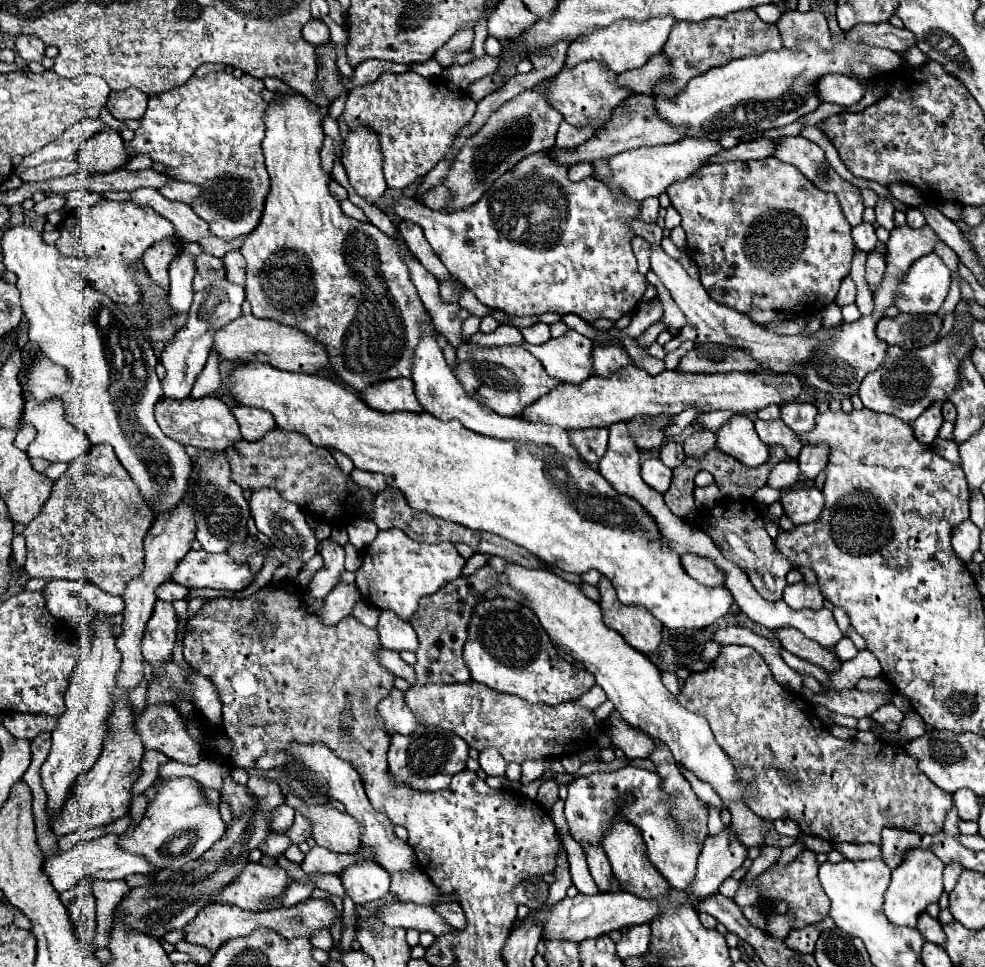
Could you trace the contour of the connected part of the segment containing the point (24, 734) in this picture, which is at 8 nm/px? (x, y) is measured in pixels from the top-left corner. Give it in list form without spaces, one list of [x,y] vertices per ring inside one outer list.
[[[10,712],[2,716],[2,726],[16,738],[32,740],[42,732],[52,732],[58,724],[58,716],[34,716],[34,714],[20,714]]]

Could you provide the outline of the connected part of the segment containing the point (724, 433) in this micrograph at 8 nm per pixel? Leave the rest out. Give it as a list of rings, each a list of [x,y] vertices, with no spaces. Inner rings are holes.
[[[744,414],[732,416],[732,420],[718,430],[716,446],[750,468],[768,462],[768,446],[758,438],[752,420]]]

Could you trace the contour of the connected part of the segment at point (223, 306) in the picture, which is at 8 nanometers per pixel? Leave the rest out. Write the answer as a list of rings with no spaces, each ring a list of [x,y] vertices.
[[[220,278],[220,280],[216,280],[216,284],[208,286],[204,292],[194,294],[194,302],[192,302],[192,308],[188,312],[186,326],[182,326],[176,332],[176,336],[172,338],[172,342],[166,344],[166,348],[160,356],[160,360],[166,368],[166,378],[162,380],[164,398],[184,400],[190,396],[190,390],[192,390],[198,374],[204,370],[204,364],[208,360],[210,346],[212,346],[212,334],[216,332],[216,328],[220,330],[230,320],[236,320],[238,316],[242,316],[240,306],[244,300],[246,300],[244,288],[232,284],[226,278]]]

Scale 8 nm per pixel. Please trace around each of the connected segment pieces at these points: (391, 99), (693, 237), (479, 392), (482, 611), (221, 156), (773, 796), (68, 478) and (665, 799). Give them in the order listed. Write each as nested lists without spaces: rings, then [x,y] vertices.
[[[416,72],[382,74],[376,82],[356,86],[348,92],[344,106],[344,124],[352,128],[370,128],[376,132],[384,156],[384,178],[388,188],[406,188],[424,178],[452,150],[460,128],[476,112],[476,102],[464,92],[452,90],[444,80],[428,80]]]
[[[774,156],[752,162],[706,164],[688,180],[668,186],[672,206],[682,216],[688,236],[686,252],[700,268],[700,282],[708,294],[742,314],[750,310],[776,310],[798,316],[812,316],[834,302],[842,278],[850,274],[854,256],[850,224],[840,212],[832,192],[818,190],[806,176],[776,160]]]
[[[462,342],[458,348],[456,358],[456,378],[460,386],[478,400],[480,404],[492,408],[494,412],[502,416],[520,416],[526,406],[530,406],[534,400],[550,392],[558,380],[550,378],[544,372],[544,366],[540,360],[536,360],[528,350],[522,346],[476,346],[470,342]]]
[[[502,596],[476,604],[464,644],[464,662],[472,680],[548,706],[574,702],[594,686],[594,676],[588,670],[578,670],[558,654],[530,608]]]
[[[212,70],[202,78],[192,76],[180,88],[150,96],[148,110],[140,120],[134,140],[126,142],[128,156],[148,154],[152,162],[162,162],[166,166],[168,178],[200,186],[202,192],[192,202],[192,210],[202,220],[206,220],[206,224],[210,226],[210,234],[226,242],[246,236],[258,226],[264,212],[266,196],[270,192],[270,178],[266,178],[266,166],[260,148],[266,134],[264,112],[268,108],[268,102],[264,102],[262,98],[264,90],[264,82],[248,74],[236,78],[230,72]]]
[[[724,646],[722,650],[720,650],[720,656],[714,660],[714,664],[712,664],[712,668],[708,668],[708,670],[704,670],[704,672],[696,672],[696,674],[692,674],[688,680],[686,680],[686,684],[682,686],[682,690],[680,690],[680,694],[676,696],[678,698],[678,702],[684,706],[684,708],[688,708],[690,712],[694,712],[694,714],[700,714],[700,716],[704,716],[706,720],[708,720],[708,724],[710,724],[710,728],[712,728],[712,732],[714,732],[714,736],[716,736],[716,742],[722,746],[722,750],[734,760],[734,764],[736,764],[736,768],[738,768],[738,772],[740,772],[740,776],[750,784],[750,796],[752,796],[752,800],[748,800],[748,808],[750,810],[754,810],[754,814],[756,816],[760,816],[760,818],[766,818],[766,820],[794,820],[798,826],[800,826],[800,830],[804,832],[804,834],[808,834],[808,836],[818,836],[818,838],[822,838],[822,840],[826,840],[826,842],[830,842],[830,844],[840,844],[840,842],[852,842],[852,844],[864,844],[864,842],[872,842],[872,844],[878,844],[880,846],[880,840],[882,840],[882,828],[888,828],[888,826],[896,826],[896,828],[904,828],[904,830],[910,830],[910,832],[916,832],[916,834],[936,834],[936,832],[940,832],[942,830],[942,824],[944,824],[944,818],[946,818],[946,812],[952,808],[952,794],[948,794],[948,792],[944,792],[942,788],[938,788],[936,784],[932,784],[932,780],[928,780],[928,776],[924,776],[920,770],[918,770],[918,766],[916,766],[916,760],[912,760],[912,756],[908,756],[906,752],[904,752],[904,748],[902,746],[896,746],[896,744],[888,744],[888,742],[874,742],[874,744],[864,744],[864,742],[858,742],[856,738],[850,738],[850,740],[842,740],[842,738],[836,738],[836,736],[832,736],[830,734],[830,730],[828,730],[828,726],[824,726],[818,718],[816,718],[816,714],[814,712],[806,712],[806,708],[802,706],[802,702],[800,702],[800,694],[798,692],[794,692],[794,690],[788,690],[788,688],[782,688],[776,680],[774,680],[774,676],[772,676],[772,672],[770,672],[770,668],[768,668],[768,664],[766,664],[766,660],[754,650],[754,648],[748,648],[748,646]]]
[[[90,446],[54,482],[42,512],[22,532],[26,538],[26,574],[30,578],[70,578],[92,582],[108,594],[120,596],[124,586],[142,572],[142,540],[152,526],[152,510],[136,484],[118,462],[114,448]]]
[[[626,766],[616,772],[596,772],[570,782],[568,798],[564,806],[570,836],[580,846],[600,846],[604,832],[612,826],[612,820],[624,818],[634,824],[646,842],[648,858],[654,868],[668,880],[670,886],[684,888],[696,874],[696,860],[704,842],[696,832],[684,832],[672,816],[672,796],[662,790],[660,776],[638,766]]]

